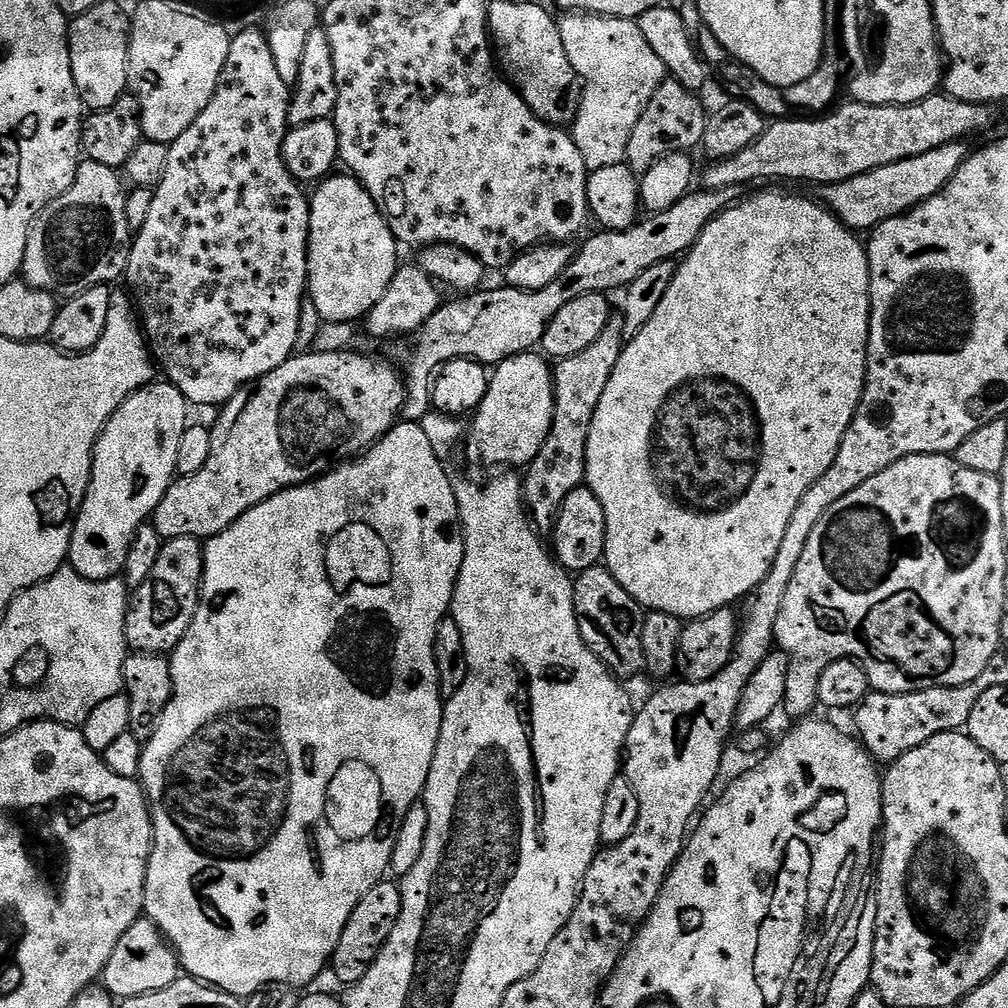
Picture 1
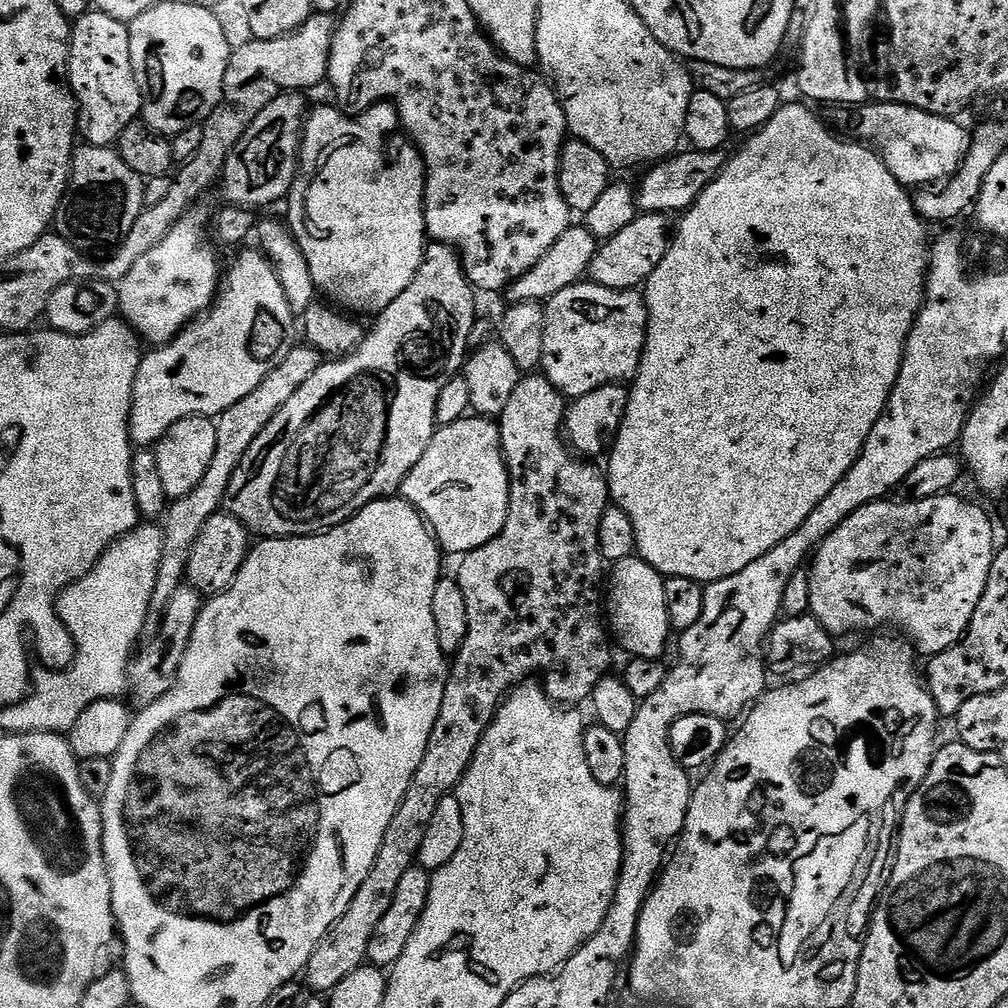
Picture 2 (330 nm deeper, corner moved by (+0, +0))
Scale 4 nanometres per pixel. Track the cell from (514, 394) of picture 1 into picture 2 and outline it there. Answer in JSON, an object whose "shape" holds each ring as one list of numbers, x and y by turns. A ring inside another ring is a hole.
{"shape":[[469,414,463,420,437,427,430,446,426,446,426,454,418,458,418,466,414,466,404,479,402,496,420,511,445,553,463,554,486,546,486,542,502,530,510,506,510,478,500,441,499,423,487,416]]}

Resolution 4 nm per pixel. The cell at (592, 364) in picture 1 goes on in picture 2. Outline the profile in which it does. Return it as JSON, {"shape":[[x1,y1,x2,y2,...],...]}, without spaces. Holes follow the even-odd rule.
{"shape":[[524,374,518,386,514,386,514,394,510,394,506,410,502,410,498,417,500,441,510,478,510,506,506,522,500,533,486,542,486,546,463,553,460,573,455,573,454,578,462,586,462,594,466,598,466,642,462,642,451,661,442,710,438,710,438,722,434,722,434,730,430,730,430,742,426,746,422,766,418,766,410,782,410,790,406,790,406,798,402,798,402,806,398,806,398,814,394,814,394,819,390,821,386,838,382,838,382,846,378,850,378,858,374,858,374,866,370,866,366,882,358,886,354,902,350,902,346,914,342,914,342,918,338,918,338,922,334,922,332,929,325,934,324,941,314,950,302,973,313,993,330,994,342,978,365,967,370,938,374,938,378,922,382,922,386,910,390,910,390,902,394,902,402,874,417,863,422,837,426,835,426,826,430,826,430,818,434,818,434,810,438,810,438,802,455,793,478,750,480,739,504,703,504,697,517,684,535,677,532,676,535,672,545,672,548,675,546,691,550,699,561,706,580,706,583,700,585,703,591,697,598,682,609,675,613,645,606,627,606,596,603,591,600,593,600,587,606,584,606,561,598,546,598,526,602,522,602,514,610,506,608,478,603,467,595,468,591,459,573,451,565,439,569,405,569,401,543,374]]}

